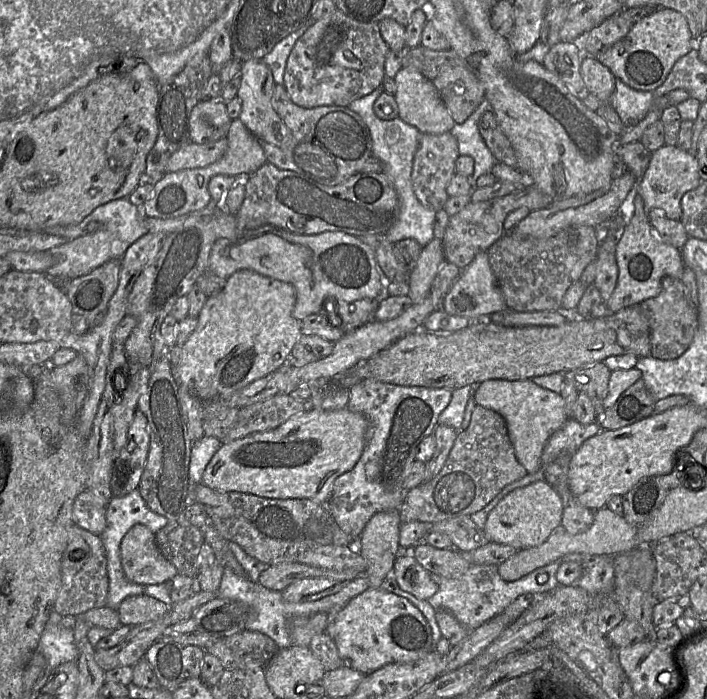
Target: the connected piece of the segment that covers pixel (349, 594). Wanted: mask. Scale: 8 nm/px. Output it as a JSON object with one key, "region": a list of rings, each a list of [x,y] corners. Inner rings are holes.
{"region":[[[224,568],[222,579],[218,587],[219,596],[245,603],[249,611],[249,619],[245,624],[245,630],[258,631],[269,636],[279,647],[287,648],[290,645],[288,632],[288,620],[294,616],[311,616],[319,612],[325,612],[332,619],[332,609],[343,607],[349,600],[371,587],[366,575],[359,576],[345,583],[337,593],[323,597],[319,600],[305,602],[288,602],[284,600],[281,591],[263,587],[258,582],[252,582],[245,576],[237,576],[229,568]]]}

